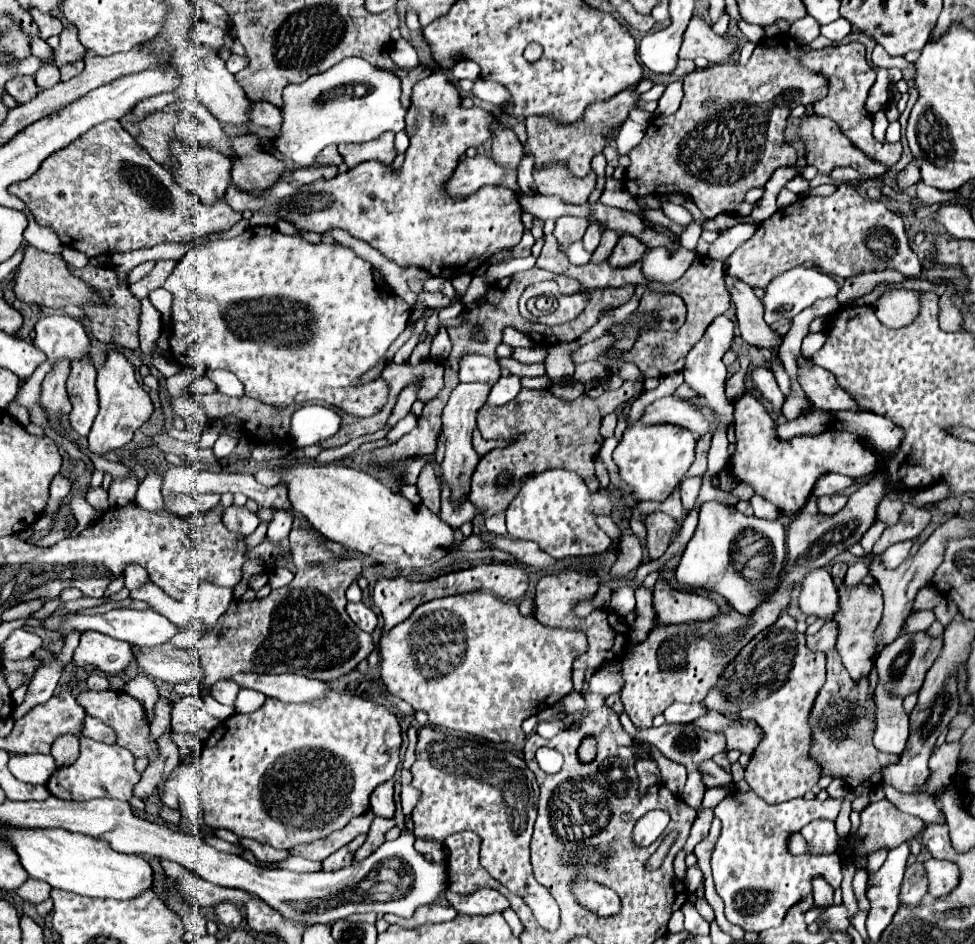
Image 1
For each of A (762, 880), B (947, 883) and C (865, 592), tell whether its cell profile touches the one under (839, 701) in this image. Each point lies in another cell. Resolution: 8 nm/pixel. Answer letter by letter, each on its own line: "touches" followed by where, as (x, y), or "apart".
A: touches (860, 785)
B: apart
C: touches (840, 657)

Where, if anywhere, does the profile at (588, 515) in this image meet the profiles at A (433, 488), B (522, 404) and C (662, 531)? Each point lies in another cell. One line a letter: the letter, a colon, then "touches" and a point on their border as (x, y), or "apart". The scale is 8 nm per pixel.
A: apart
B: touches (552, 469)
C: apart

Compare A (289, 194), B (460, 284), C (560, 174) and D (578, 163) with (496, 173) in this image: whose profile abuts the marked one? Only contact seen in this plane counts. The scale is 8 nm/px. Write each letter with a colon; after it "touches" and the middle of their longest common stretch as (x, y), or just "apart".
A: touches (475, 192)
B: apart
C: apart
D: apart

